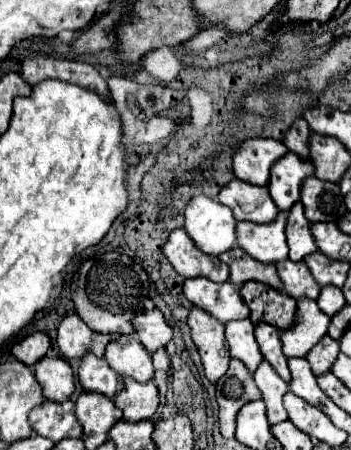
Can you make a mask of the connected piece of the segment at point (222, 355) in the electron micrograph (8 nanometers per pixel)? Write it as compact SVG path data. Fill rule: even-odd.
M191 307L187 325L191 327L191 339L199 349L205 377L215 383L219 377L225 375L231 359L229 345L225 341L225 325L199 307Z

